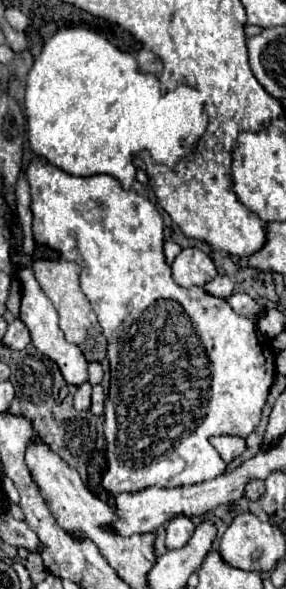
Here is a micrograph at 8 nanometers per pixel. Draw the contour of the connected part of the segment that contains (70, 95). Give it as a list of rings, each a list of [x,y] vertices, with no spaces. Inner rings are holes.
[[[81,26],[63,28],[45,42],[27,76],[25,112],[29,144],[35,154],[73,176],[109,174],[117,178],[125,190],[133,184],[133,158],[141,150],[147,150],[153,162],[175,168],[179,160],[195,150],[209,126],[205,104],[193,86],[179,84],[175,90],[161,94],[157,74],[139,72],[139,64],[129,52],[113,46],[103,34]]]

